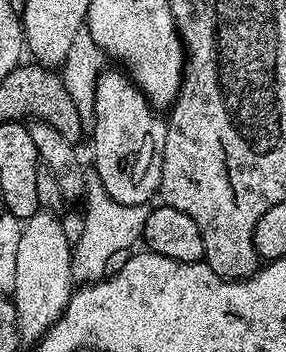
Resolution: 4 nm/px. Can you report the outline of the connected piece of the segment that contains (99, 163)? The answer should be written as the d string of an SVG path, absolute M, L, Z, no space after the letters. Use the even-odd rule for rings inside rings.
M102 71L96 87L92 111L94 123L90 128L92 156L96 159L94 173L114 202L148 204L151 196L155 197L160 190L168 121L148 103L143 90L134 83L127 71L116 71L120 72Z

